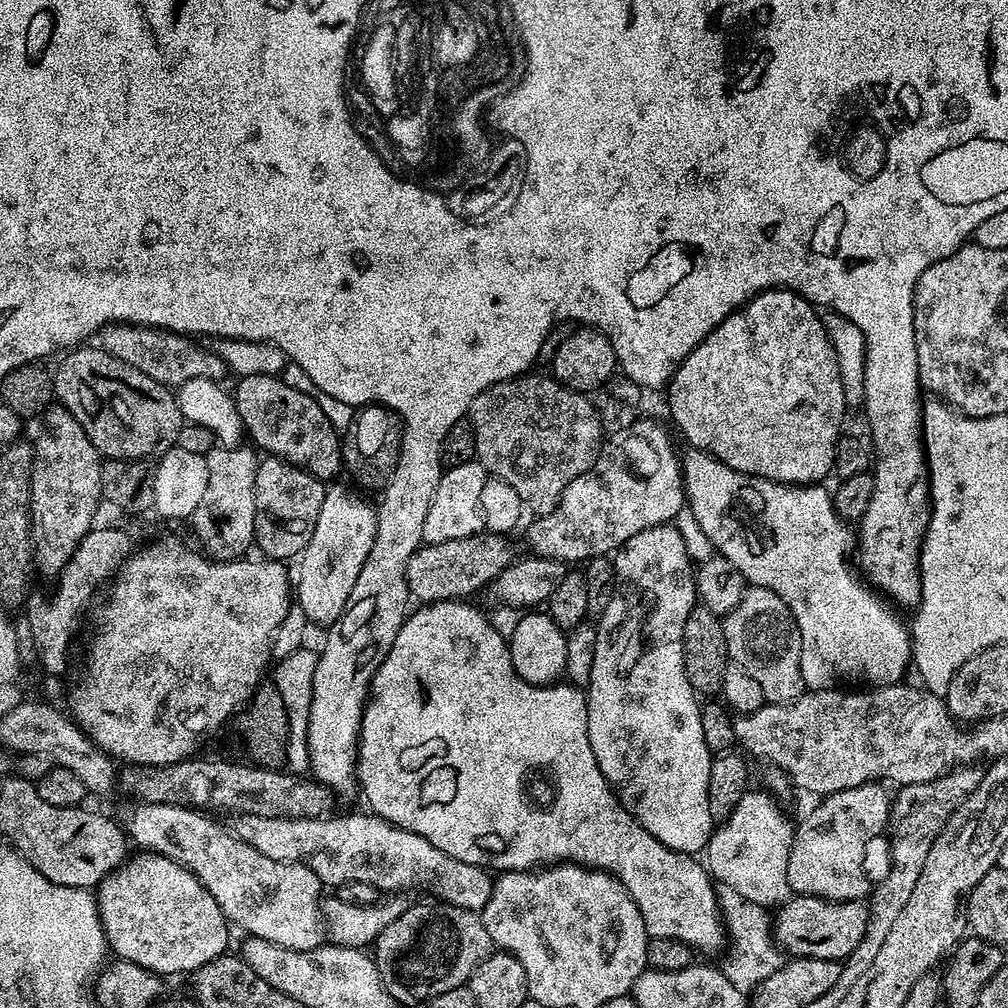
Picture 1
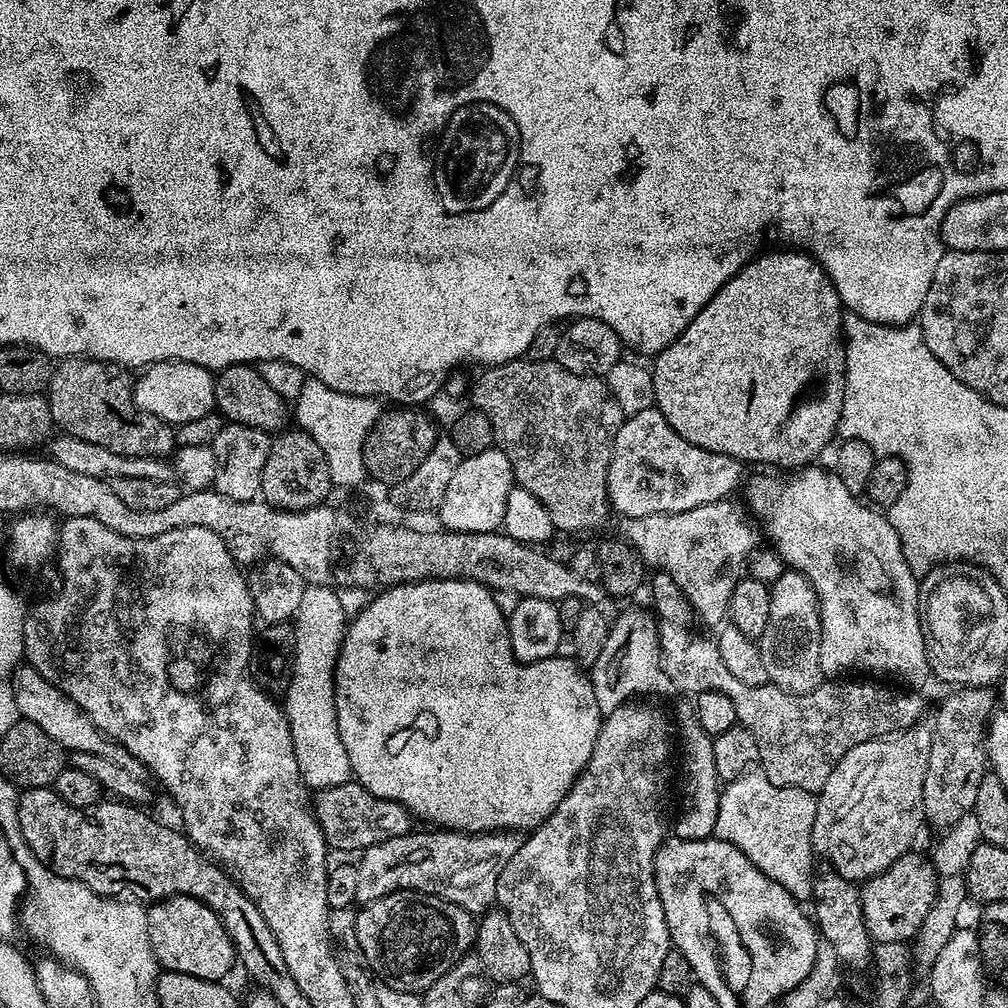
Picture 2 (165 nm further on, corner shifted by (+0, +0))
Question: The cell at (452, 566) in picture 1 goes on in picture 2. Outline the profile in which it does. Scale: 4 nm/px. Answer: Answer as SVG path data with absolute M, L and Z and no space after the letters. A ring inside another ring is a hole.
M726 499L685 512L620 516L618 520L619 539L630 544L649 569L670 574L692 603L693 613L708 624L719 625L719 620L727 617L730 598L738 582L745 579L749 561L758 548L756 532L748 521L749 513L732 503Z

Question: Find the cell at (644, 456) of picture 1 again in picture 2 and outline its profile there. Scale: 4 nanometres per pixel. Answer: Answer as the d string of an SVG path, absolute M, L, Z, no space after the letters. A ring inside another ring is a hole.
M653 406L627 417L616 435L608 471L608 502L620 516L649 516L694 510L703 504L729 499L745 479L745 465L733 456L702 450L666 422Z

